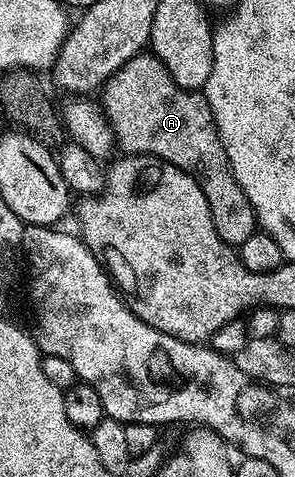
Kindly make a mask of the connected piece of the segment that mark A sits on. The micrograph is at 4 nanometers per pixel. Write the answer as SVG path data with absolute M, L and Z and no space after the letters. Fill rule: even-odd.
M151 53L135 55L122 69L118 69L102 88L102 106L108 118L112 134L116 136L116 144L121 152L129 155L153 155L162 161L170 161L178 169L190 173L194 181L198 181L198 189L206 193L206 201L210 205L210 217L214 217L214 229L218 229L218 237L224 243L239 249L242 241L258 230L256 207L250 203L250 197L242 193L242 185L234 177L216 128L216 119L203 94L199 90L180 88L174 78L164 67L162 61Z

